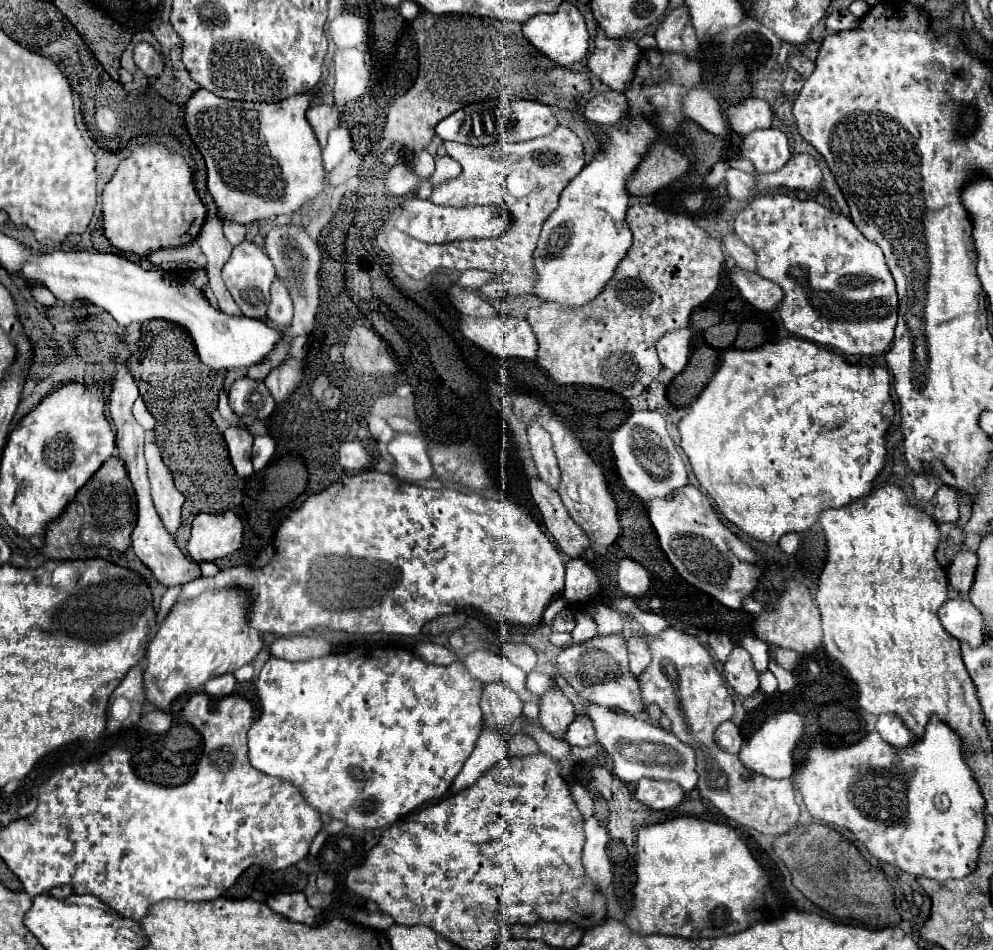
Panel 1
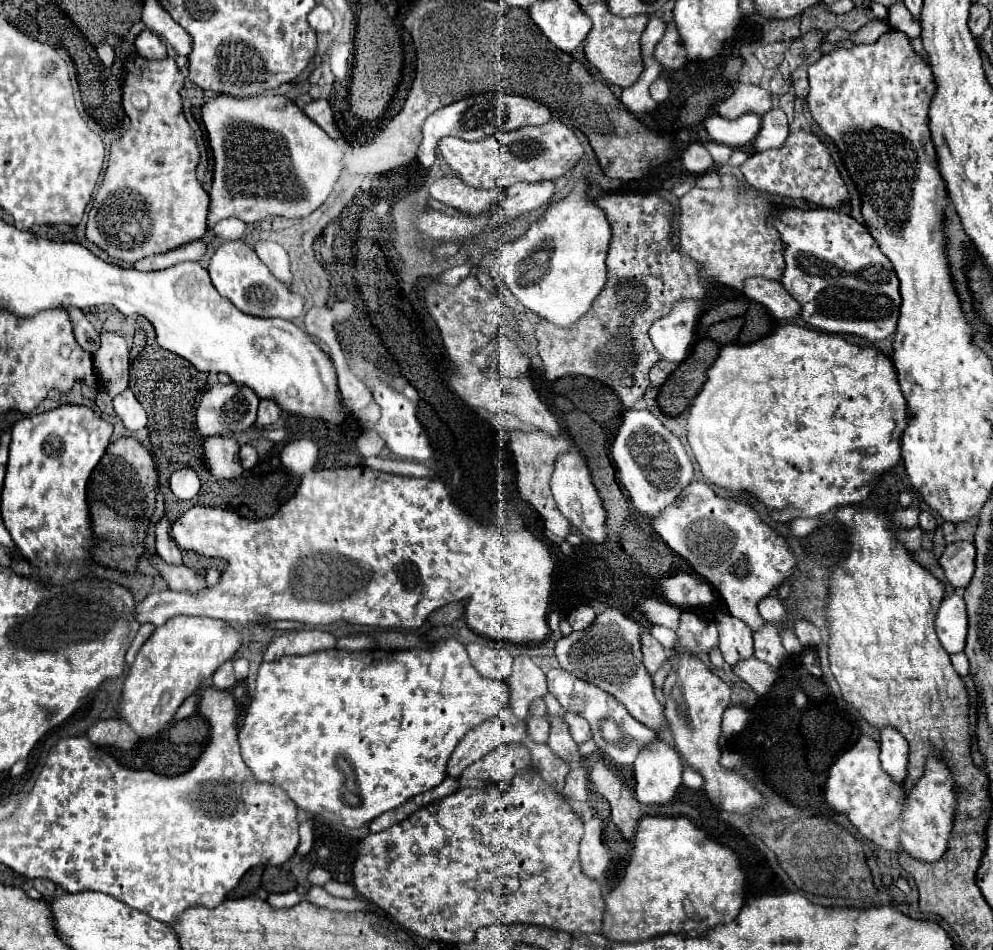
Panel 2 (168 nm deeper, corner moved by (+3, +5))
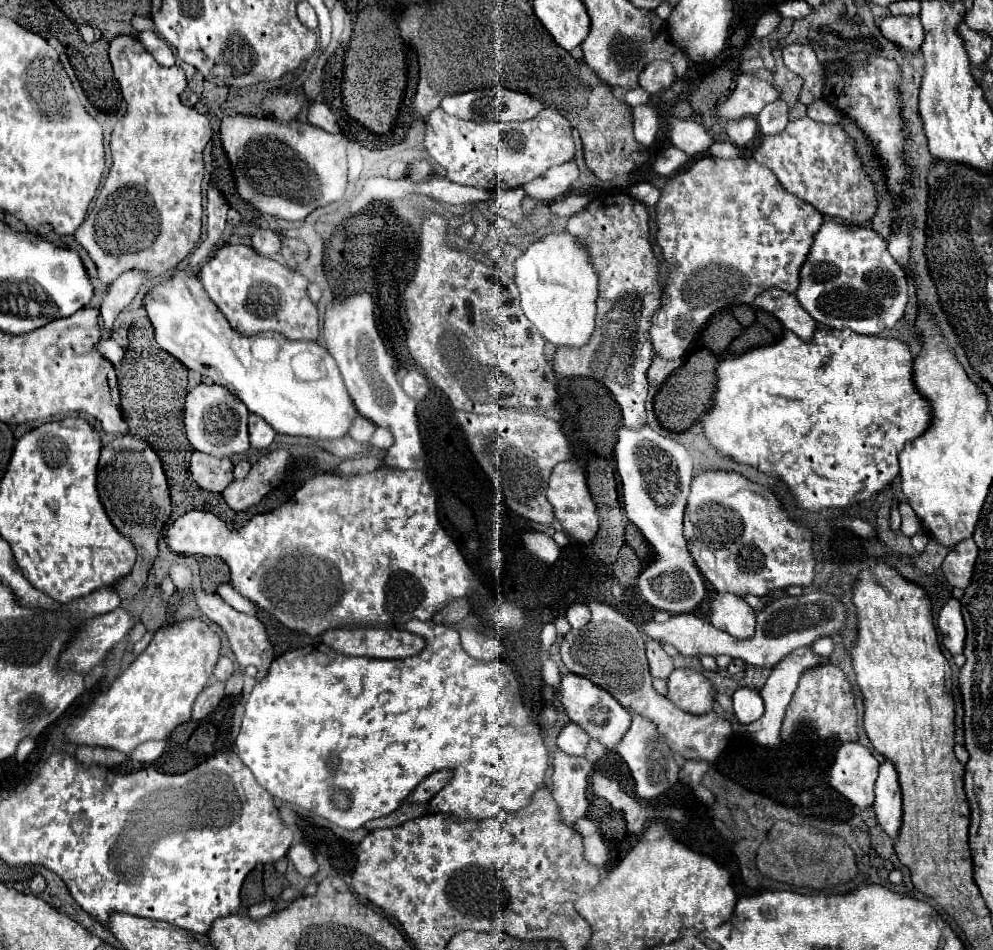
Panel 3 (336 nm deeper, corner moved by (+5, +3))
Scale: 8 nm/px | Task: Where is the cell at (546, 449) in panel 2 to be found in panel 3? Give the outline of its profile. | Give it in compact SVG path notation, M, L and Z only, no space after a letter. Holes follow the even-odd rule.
M499 408L495 414L475 414L475 412L455 412L457 428L483 468L499 484L507 506L519 516L537 522L551 524L555 520L553 508L545 498L549 474L555 464L571 460L571 448L563 434L559 422L545 418L543 414Z

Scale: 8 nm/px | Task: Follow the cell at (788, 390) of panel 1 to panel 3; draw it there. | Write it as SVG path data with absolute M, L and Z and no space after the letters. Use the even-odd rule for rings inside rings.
M819 328L811 342L803 342L793 332L785 332L785 336L771 346L753 348L741 356L727 356L717 366L717 392L713 396L713 408L699 420L705 436L711 440L711 444L721 452L721 456L731 456L737 462L755 466L757 470L781 478L787 488L793 492L797 504L805 510L821 510L821 508L845 508L855 502L867 500L875 492L889 486L899 476L899 452L903 450L905 442L919 438L933 420L931 404L925 400L913 382L913 360L909 346L897 338L881 338L881 336L861 336L857 332L849 332L849 328L843 330L831 330L831 328Z

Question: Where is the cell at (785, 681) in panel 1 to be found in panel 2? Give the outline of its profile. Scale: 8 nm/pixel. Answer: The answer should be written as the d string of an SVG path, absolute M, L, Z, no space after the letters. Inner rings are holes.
M693 480L685 496L667 506L659 518L653 518L653 524L663 524L663 530L669 530L669 542L673 546L685 546L689 566L717 588L735 618L743 620L753 632L765 626L757 604L791 574L795 558L785 540L763 524L749 504L721 498L705 482Z

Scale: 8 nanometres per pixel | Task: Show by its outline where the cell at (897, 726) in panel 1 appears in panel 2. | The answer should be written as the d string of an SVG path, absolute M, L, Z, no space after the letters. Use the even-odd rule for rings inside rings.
M891 726L881 728L881 766L887 774L891 774L897 782L903 782L907 776L907 750L909 744L899 734L899 730Z

